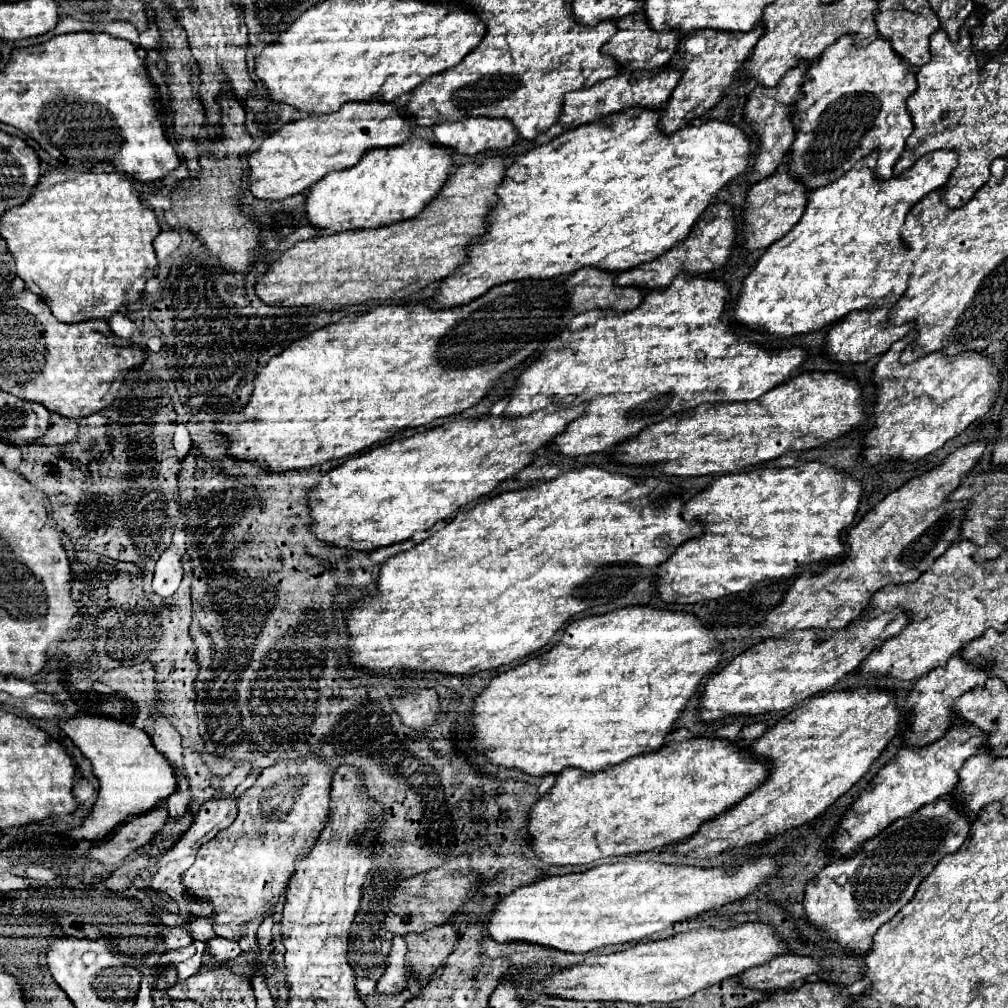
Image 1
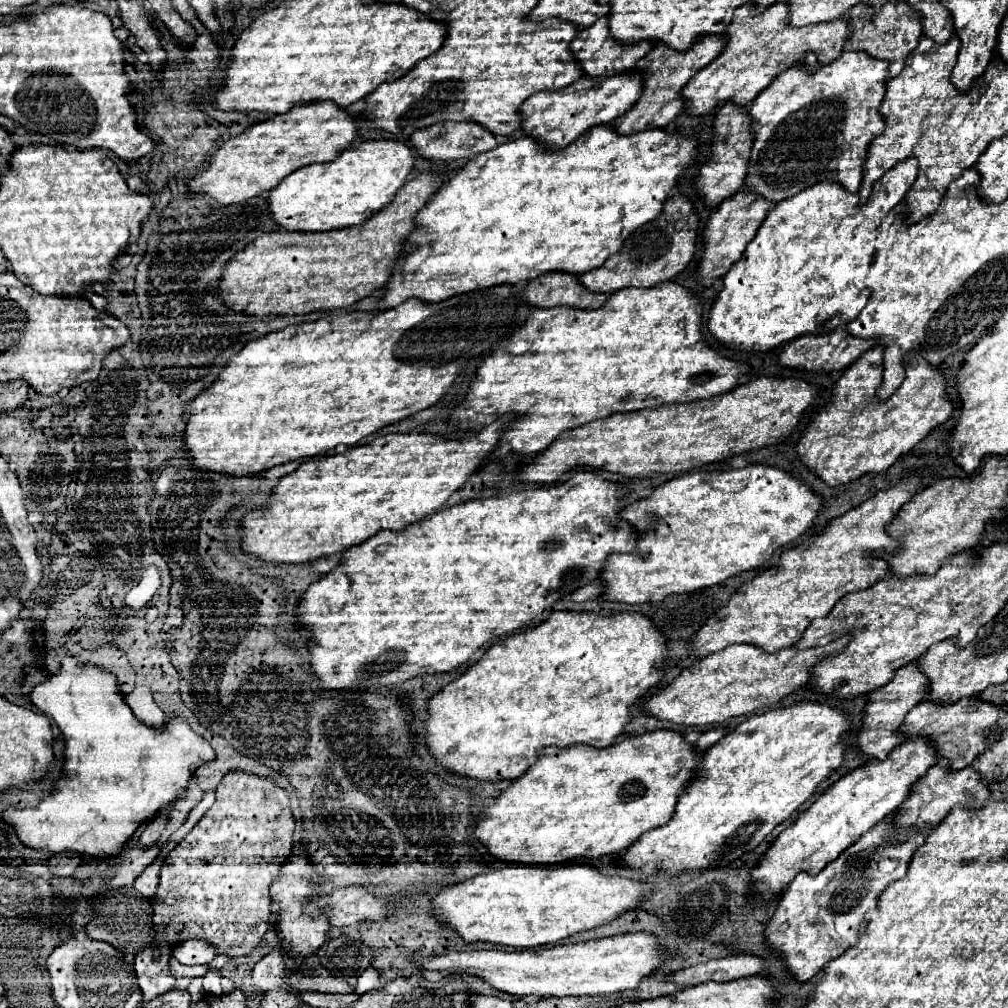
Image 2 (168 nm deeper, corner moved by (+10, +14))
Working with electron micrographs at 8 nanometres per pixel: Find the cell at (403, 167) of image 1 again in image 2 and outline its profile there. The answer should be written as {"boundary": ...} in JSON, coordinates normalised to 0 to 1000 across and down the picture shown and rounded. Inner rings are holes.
{"boundary":[[[356,141],[330,161],[307,163],[287,173],[265,194],[269,216],[285,230],[324,230],[356,224],[390,198],[392,190],[410,171],[410,161],[410,151],[400,141]]]}

